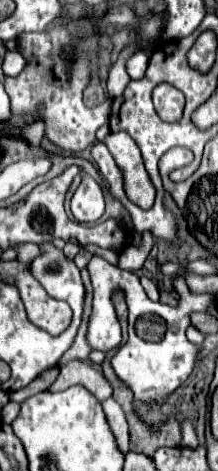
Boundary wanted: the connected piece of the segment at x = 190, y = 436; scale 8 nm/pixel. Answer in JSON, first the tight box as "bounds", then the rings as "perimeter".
{"bounds":[181,419,199,447],"perimeter":[[[189,419],[181,423],[181,435],[183,435],[183,441],[181,441],[183,447],[197,447],[197,445],[199,445],[199,441],[197,441],[197,433],[195,433],[195,427],[193,427],[193,423],[191,423]]]}

